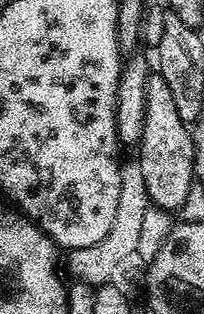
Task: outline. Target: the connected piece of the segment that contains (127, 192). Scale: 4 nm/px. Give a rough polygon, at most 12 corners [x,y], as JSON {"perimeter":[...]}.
{"perimeter":[[141,163],[120,169],[117,214],[106,237],[71,249],[71,278],[124,282],[151,201]]}

